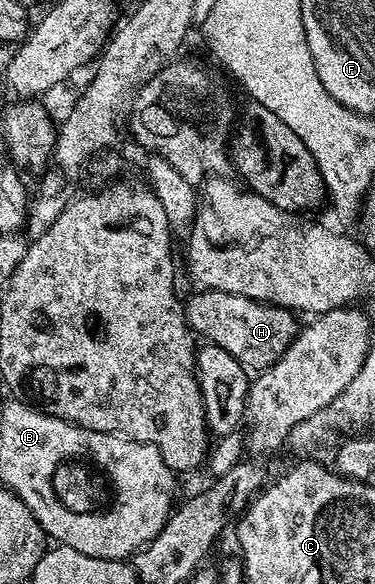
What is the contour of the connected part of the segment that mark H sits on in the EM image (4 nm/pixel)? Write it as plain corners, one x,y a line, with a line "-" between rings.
216,289
198,292
185,301
188,325
200,338
204,337
204,342
229,351
229,355
237,358
248,370
270,368
293,344
300,332
301,325
295,322
296,314
281,305
254,301
245,295
233,295

